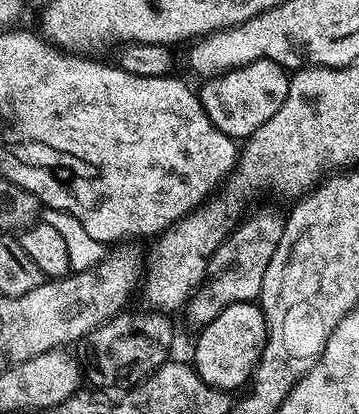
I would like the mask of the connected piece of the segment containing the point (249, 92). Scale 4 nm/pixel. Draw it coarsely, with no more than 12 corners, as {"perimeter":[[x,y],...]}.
{"perimeter":[[267,58],[205,79],[202,107],[245,140],[276,116],[290,74]]}

